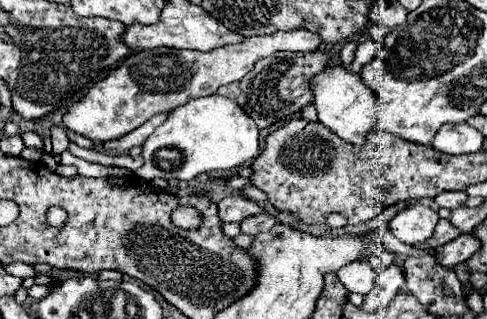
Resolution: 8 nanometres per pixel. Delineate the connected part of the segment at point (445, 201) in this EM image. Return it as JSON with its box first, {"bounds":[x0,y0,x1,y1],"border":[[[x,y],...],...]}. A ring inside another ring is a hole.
{"bounds":[435,192,467,210],"border":[[[441,192],[439,196],[435,196],[435,202],[437,202],[439,206],[449,208],[449,210],[463,206],[465,200],[467,200],[467,194],[465,194],[465,192]]]}

